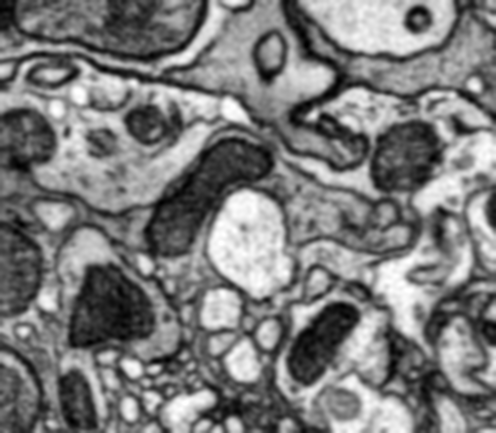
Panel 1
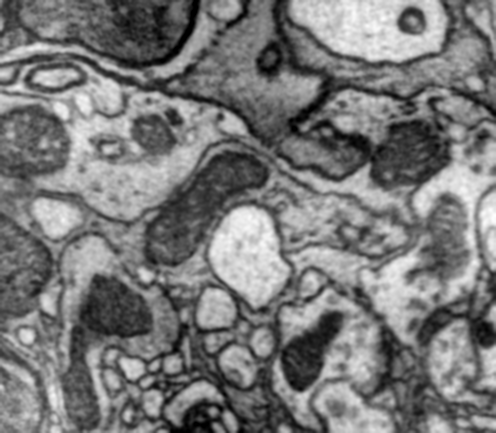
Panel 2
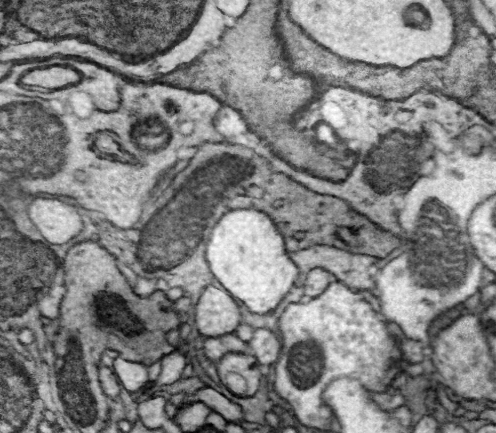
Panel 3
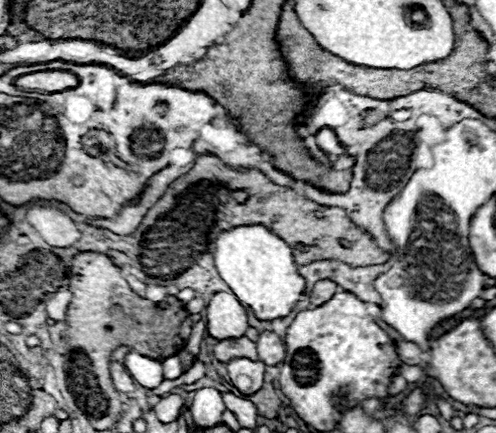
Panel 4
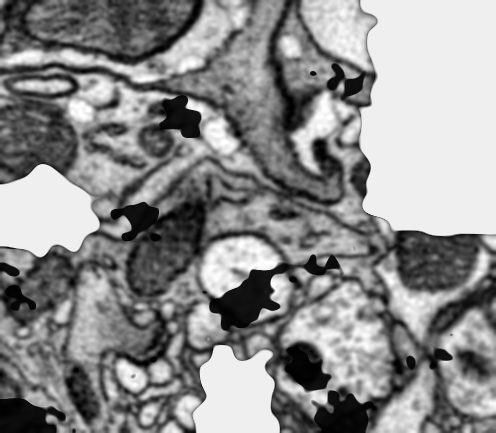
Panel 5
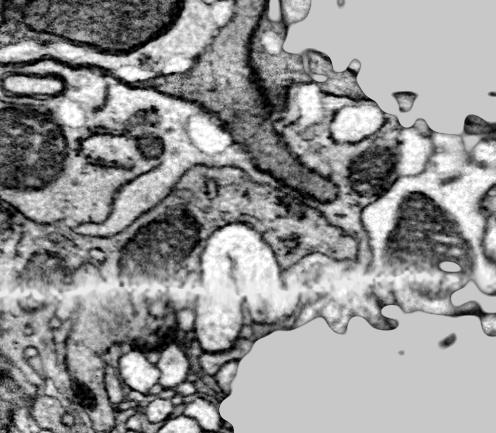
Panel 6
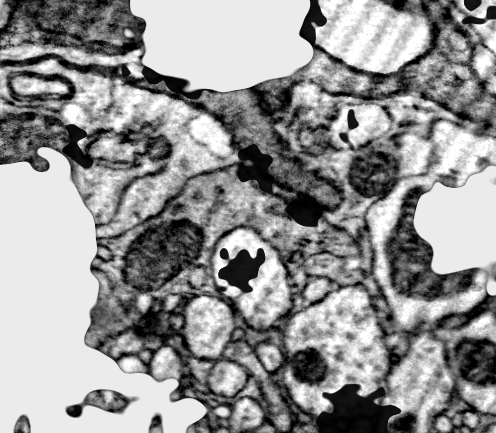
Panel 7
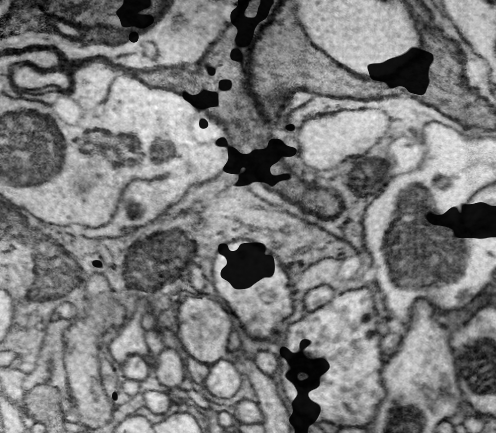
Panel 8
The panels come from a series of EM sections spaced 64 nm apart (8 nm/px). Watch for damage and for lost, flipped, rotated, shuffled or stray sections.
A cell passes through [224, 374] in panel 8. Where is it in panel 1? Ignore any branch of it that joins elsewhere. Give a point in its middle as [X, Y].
[244, 363]

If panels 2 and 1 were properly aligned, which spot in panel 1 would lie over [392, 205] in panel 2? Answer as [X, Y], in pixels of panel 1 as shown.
[386, 208]

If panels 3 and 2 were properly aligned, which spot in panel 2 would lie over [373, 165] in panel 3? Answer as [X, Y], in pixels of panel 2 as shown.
[379, 162]

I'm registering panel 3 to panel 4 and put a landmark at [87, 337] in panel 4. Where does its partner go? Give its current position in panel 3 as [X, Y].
[80, 339]

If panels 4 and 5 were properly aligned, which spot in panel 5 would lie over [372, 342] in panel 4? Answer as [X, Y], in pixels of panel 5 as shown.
[373, 335]

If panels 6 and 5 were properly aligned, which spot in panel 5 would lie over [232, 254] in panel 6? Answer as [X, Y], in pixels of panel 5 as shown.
[234, 266]

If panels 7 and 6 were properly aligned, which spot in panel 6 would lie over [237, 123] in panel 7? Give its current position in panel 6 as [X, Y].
[230, 123]

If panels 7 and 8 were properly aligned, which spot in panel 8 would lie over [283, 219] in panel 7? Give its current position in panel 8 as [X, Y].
[287, 225]

